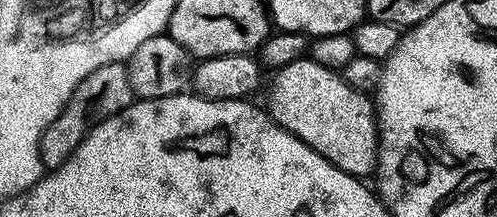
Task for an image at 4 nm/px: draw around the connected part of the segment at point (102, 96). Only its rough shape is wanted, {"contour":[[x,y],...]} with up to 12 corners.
{"contour":[[124,63],[101,64],[45,128],[44,171],[61,168],[88,132],[130,106]]}

